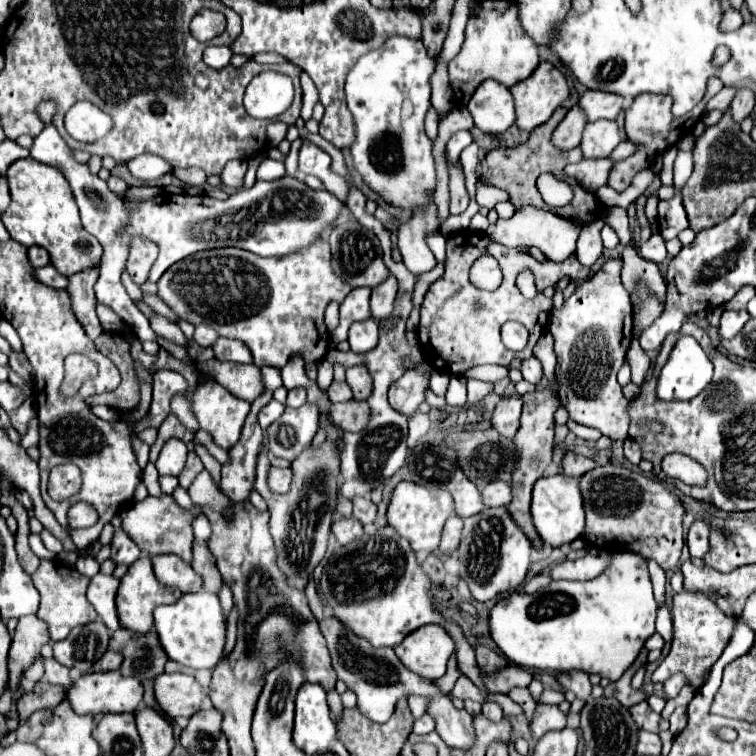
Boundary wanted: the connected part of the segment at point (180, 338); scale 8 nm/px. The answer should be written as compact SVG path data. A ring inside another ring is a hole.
M154 316L154 318L150 320L150 326L152 326L152 330L156 330L158 336L162 336L162 338L166 338L166 340L178 344L178 346L188 346L188 340L186 340L186 336L182 334L182 330L180 330L174 322L170 322L168 318L164 318L164 316Z

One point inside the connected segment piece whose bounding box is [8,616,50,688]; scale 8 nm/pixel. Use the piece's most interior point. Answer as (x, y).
(31, 632)

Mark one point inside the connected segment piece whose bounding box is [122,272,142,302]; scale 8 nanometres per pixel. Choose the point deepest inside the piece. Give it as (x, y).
(135, 293)

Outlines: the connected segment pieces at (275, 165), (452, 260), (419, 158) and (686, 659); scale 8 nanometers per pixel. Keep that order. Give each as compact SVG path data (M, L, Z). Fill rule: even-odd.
M266 158L260 166L258 166L258 180L280 180L284 176L284 162L276 162L272 158Z
M462 230L458 234L448 236L444 276L440 280L436 280L434 284L430 284L430 288L424 296L424 302L422 302L422 310L420 310L418 338L420 338L420 348L424 352L424 358L436 370L452 374L452 376L460 376L466 370L480 366L480 364L508 366L516 356L518 358L530 358L534 344L538 342L540 334L546 330L548 314L552 310L552 300L542 294L544 288L556 286L556 282L566 278L566 276L570 276L570 278L578 276L580 280L586 280L588 274L590 274L590 270L578 262L576 254L570 254L562 262L554 262L548 258L544 262L538 262L534 256L524 254L518 248L500 246L498 242L490 240L490 236L486 232ZM482 254L496 256L496 260L500 262L500 268L504 272L504 280L494 292L478 290L468 280L470 266ZM524 268L530 268L536 276L538 294L532 300L526 300L516 286L516 276ZM506 320L526 320L530 340L528 340L528 346L524 348L524 352L520 352L520 354L510 352L500 340L500 326Z
M392 36L392 38L388 38L388 42L384 46L380 46L376 50L368 52L366 56L362 56L358 60L358 64L350 70L348 78L346 78L346 100L348 100L348 108L350 108L350 112L354 116L354 122L356 122L356 142L352 144L354 166L360 172L360 176L364 178L364 182L370 184L370 188L374 192L378 192L386 202L392 202L392 204L396 204L400 208L408 208L412 212L416 208L424 206L428 202L428 194L436 190L436 166L434 166L434 156L432 156L432 140L424 132L424 116L426 116L426 112L430 108L430 82L428 82L428 78L432 76L434 66L436 66L436 60L428 58L428 54L426 54L426 50L424 50L420 40L412 40L412 38L404 38L404 36Z
M682 590L680 594L674 596L672 618L674 618L672 648L670 648L668 656L660 662L656 672L652 674L652 680L666 682L672 674L682 672L682 674L686 674L688 682L694 688L700 688L704 672L716 662L716 658L720 658L720 654L724 652L724 646L730 642L736 620L728 618L724 612L720 612L718 606L714 606L710 602L710 598L704 598L702 594L692 594L686 590Z

